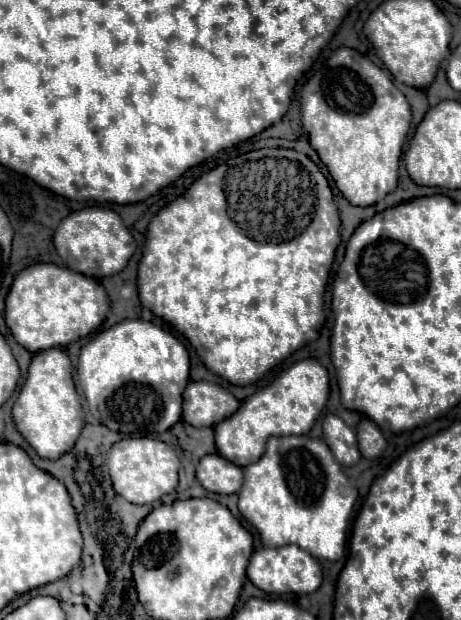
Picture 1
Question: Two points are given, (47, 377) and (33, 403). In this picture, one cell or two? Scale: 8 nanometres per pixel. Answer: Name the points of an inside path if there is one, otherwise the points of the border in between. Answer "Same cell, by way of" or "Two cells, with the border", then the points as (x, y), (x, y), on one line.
Same cell, by way of (35, 379), (28, 394)

